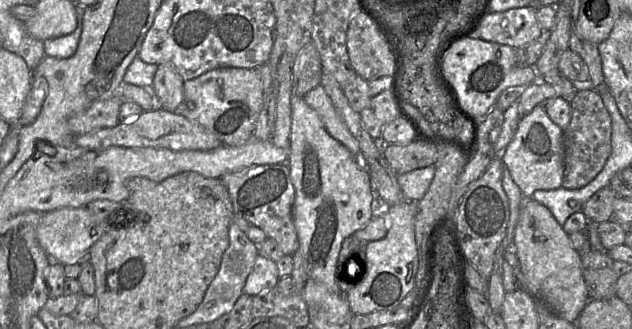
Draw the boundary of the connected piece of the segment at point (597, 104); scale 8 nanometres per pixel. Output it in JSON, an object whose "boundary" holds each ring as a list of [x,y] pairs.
{"boundary":[[[588,85],[581,88],[569,102],[571,120],[564,129],[565,170],[562,186],[578,189],[590,183],[603,169],[612,152],[612,118],[600,93]]]}

